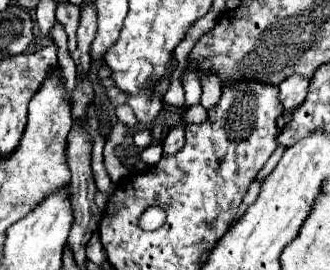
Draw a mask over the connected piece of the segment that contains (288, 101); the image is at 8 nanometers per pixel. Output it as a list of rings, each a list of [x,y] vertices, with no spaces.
[[[293,75],[293,77],[285,79],[279,85],[279,101],[281,101],[281,105],[285,109],[297,109],[305,101],[307,87],[309,87],[309,81],[303,79],[303,77]]]

